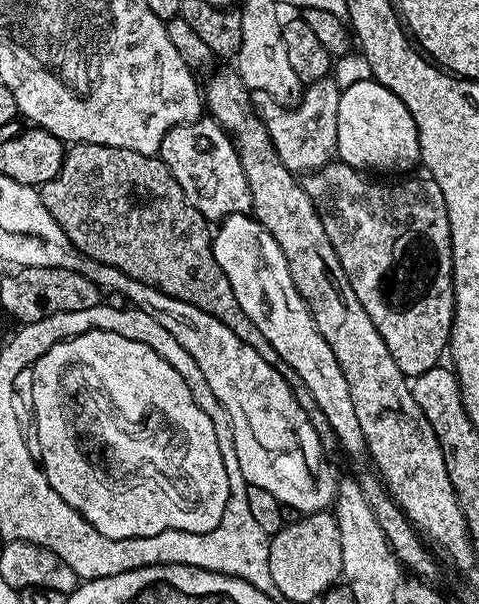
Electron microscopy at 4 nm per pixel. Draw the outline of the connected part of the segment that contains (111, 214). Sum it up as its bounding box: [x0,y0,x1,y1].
[40,143,339,453]

